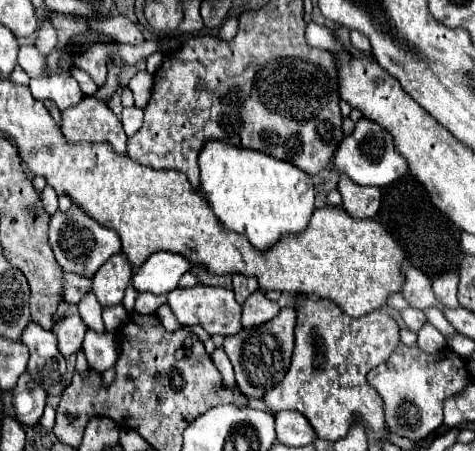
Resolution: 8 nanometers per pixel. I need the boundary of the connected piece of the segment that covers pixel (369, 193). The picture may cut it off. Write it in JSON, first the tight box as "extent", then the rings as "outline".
{"extent":[338,177,380,217],"outline":[[[340,177],[338,191],[344,199],[344,209],[352,217],[374,217],[380,209],[380,189],[378,187],[362,187],[354,185],[348,177]]]}

